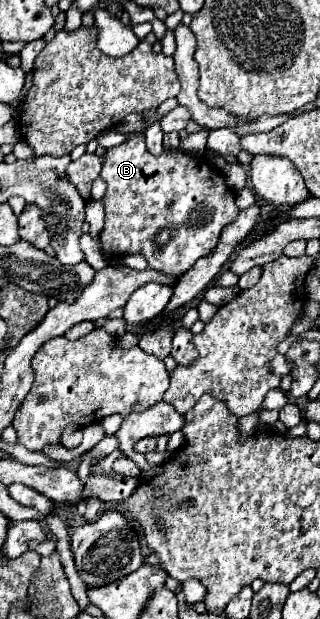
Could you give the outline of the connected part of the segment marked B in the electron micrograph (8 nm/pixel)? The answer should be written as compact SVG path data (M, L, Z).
M134 134L120 146L106 150L102 178L108 184L106 196L102 200L106 208L106 224L100 232L102 250L108 256L142 254L150 268L174 276L182 276L194 266L198 258L208 256L216 248L222 228L234 222L240 212L234 204L236 194L224 184L222 172L212 168L204 156L188 156L178 148L164 150L160 156L152 156L146 148L144 134Z

